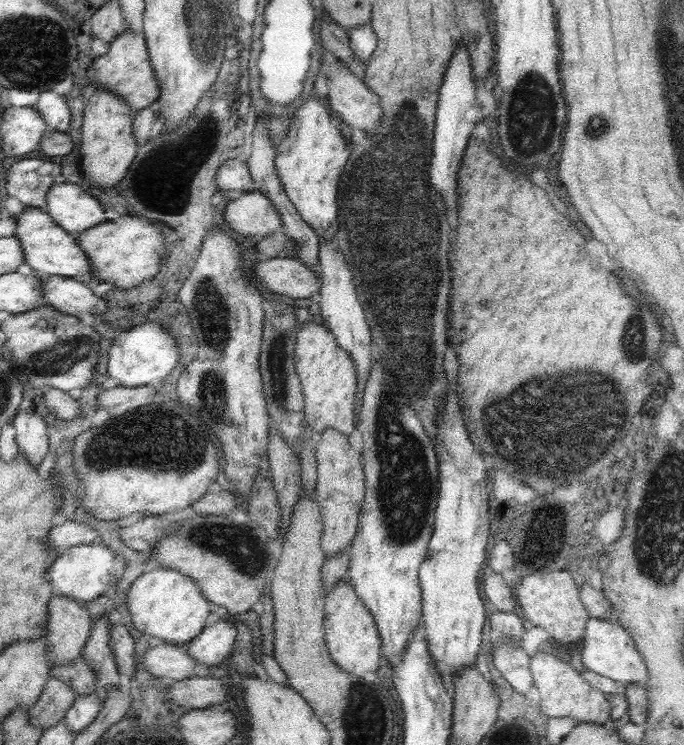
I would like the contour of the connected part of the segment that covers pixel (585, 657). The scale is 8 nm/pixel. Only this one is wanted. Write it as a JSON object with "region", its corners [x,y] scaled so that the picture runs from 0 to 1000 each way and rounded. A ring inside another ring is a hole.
{"region":[[[860,830],[849,858],[852,858],[852,868],[848,886],[852,897],[885,910],[892,910],[902,917],[902,921],[937,919],[937,922],[943,922],[947,909],[944,894],[937,879],[928,872],[917,847],[905,842],[899,834]]]}

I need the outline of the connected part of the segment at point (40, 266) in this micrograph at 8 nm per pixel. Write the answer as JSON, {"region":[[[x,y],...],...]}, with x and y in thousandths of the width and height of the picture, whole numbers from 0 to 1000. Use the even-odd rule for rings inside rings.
{"region":[[[47,278],[37,282],[20,295],[19,317],[25,319],[34,340],[34,352],[51,362],[53,370],[82,370],[104,373],[113,368],[132,368],[130,350],[115,333],[111,321],[104,319],[86,306],[69,285]]]}

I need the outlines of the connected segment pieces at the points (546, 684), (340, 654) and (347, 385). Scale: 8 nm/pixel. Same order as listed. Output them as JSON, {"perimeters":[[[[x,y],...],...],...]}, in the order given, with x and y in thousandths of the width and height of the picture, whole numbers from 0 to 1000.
{"perimeters":[[[[787,875],[775,881],[772,895],[779,910],[779,923],[788,929],[789,957],[797,965],[832,962],[845,970],[890,972],[892,948],[885,933],[864,925],[864,921],[858,919],[846,903],[829,890],[826,879]]],[[[496,780],[481,796],[475,796],[472,844],[481,883],[496,899],[525,910],[529,910],[535,902],[550,902],[556,881],[554,852],[545,828],[516,796],[510,780]]],[[[446,432],[431,447],[428,490],[439,513],[444,569],[458,580],[477,574],[510,585],[520,572],[518,532],[522,503],[510,477],[491,463],[488,451],[471,436]]]]}

